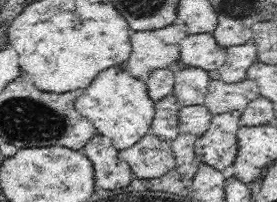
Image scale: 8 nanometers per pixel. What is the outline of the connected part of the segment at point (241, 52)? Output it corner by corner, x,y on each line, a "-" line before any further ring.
252,43
227,47
224,65
218,68
218,80
229,84
244,81
248,68
256,61
257,47

